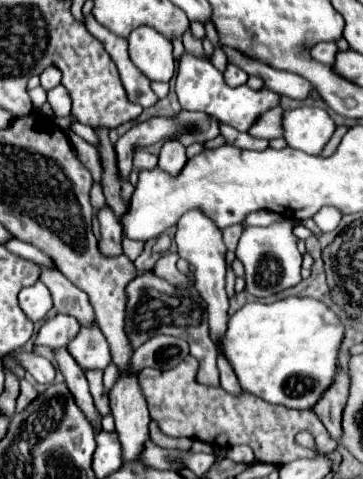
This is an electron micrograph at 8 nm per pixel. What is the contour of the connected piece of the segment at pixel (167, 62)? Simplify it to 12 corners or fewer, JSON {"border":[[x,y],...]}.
{"border":[[154,28],[128,36],[130,60],[154,82],[174,74],[172,44]]}

